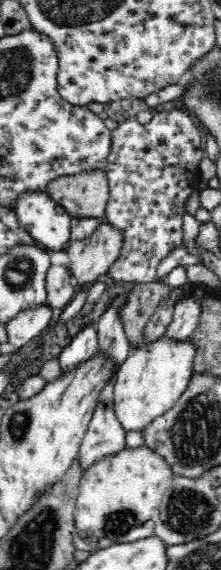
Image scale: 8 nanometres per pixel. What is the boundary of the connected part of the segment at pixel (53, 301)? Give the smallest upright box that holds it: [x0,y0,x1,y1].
[46,264,76,308]

